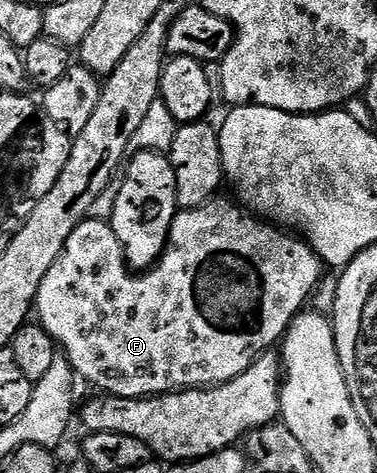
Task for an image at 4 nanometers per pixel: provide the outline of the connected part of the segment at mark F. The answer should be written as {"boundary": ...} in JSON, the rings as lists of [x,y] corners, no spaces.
{"boundary":[[[213,200],[193,210],[180,210],[172,222],[163,256],[151,270],[143,272],[133,272],[130,269],[118,244],[118,236],[114,236],[107,221],[85,220],[78,224],[78,228],[74,228],[74,232],[70,232],[70,240],[66,240],[64,250],[58,260],[54,260],[50,272],[46,272],[46,280],[42,280],[38,288],[34,314],[39,325],[44,326],[46,332],[50,332],[57,347],[67,356],[72,369],[83,381],[85,378],[90,385],[97,386],[100,389],[97,391],[113,398],[150,398],[157,394],[175,394],[177,390],[203,390],[209,386],[221,386],[224,382],[242,376],[242,372],[254,365],[261,354],[271,351],[272,345],[275,342],[277,345],[287,334],[296,315],[305,309],[304,301],[307,303],[313,297],[322,281],[322,263],[320,257],[312,251],[312,247],[299,237],[285,232],[279,225],[261,220],[243,205],[235,201],[220,201]]]}

